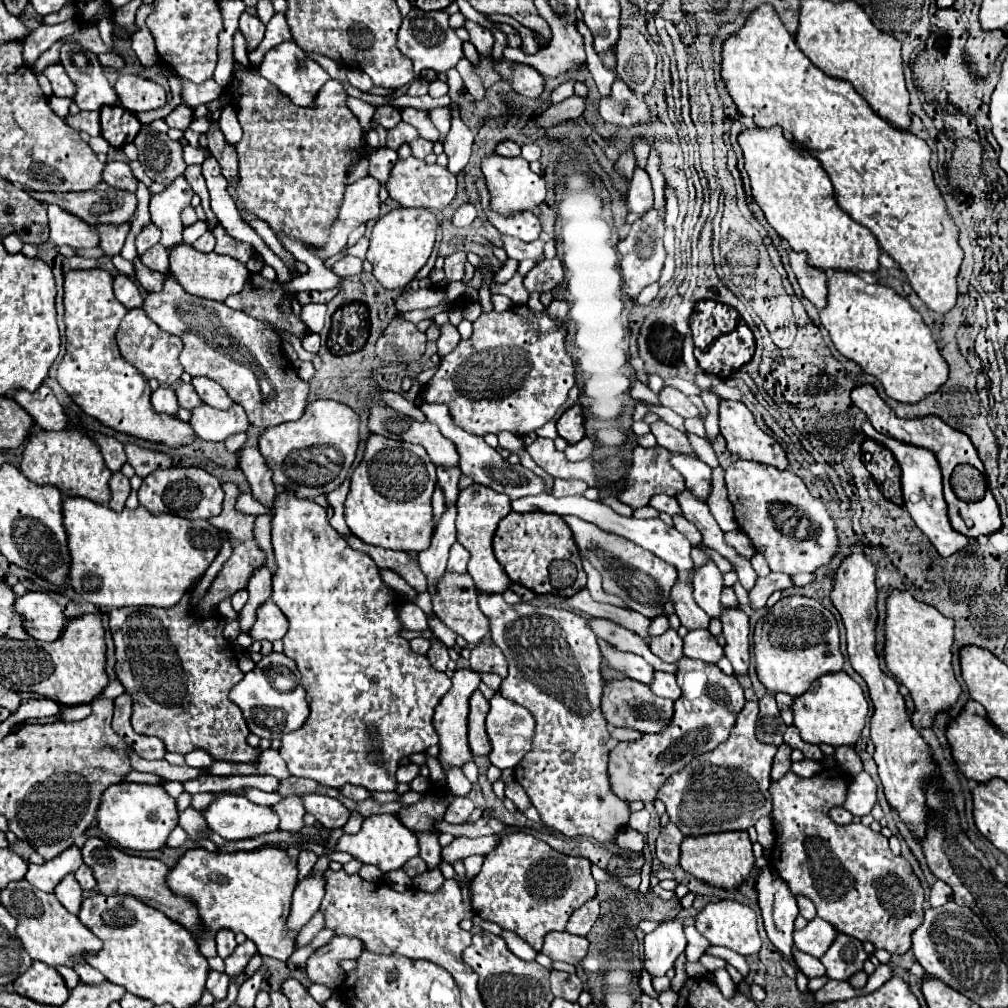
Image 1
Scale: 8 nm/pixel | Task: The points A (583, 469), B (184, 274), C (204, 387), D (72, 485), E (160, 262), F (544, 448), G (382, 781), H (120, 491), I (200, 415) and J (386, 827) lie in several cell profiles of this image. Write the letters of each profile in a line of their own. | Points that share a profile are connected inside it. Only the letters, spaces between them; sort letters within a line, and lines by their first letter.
A F
B
C
D
E
G
H
I
J

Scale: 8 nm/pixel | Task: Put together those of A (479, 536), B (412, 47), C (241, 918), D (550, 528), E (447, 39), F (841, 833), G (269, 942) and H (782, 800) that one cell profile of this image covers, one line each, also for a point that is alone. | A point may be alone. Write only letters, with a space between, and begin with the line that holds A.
A
B E
C G
D
F H

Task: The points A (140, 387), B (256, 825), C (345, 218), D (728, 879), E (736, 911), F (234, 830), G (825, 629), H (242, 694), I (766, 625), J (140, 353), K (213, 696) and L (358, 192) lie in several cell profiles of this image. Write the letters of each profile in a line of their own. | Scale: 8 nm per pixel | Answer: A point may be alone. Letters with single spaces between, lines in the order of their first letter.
A
B F
C L
D
E
G I
H
J
K

